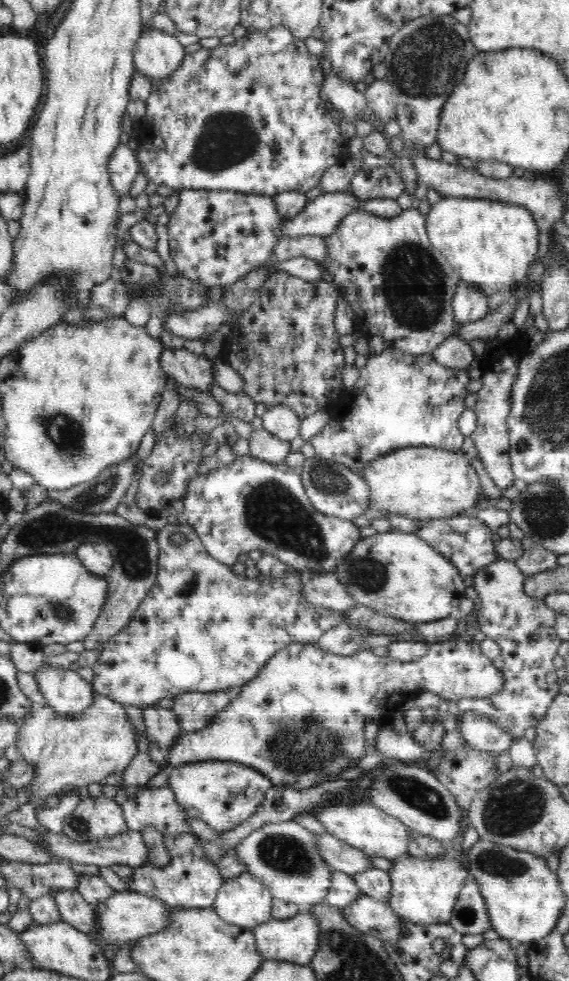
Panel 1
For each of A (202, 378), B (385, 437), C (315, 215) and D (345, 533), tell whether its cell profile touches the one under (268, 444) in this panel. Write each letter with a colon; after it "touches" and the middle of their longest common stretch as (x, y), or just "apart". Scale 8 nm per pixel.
A: apart
B: apart
C: apart
D: touches (263, 460)

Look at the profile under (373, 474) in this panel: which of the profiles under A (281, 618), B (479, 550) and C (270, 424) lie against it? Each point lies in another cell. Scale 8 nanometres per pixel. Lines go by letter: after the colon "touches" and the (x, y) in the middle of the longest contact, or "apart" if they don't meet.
A: apart
B: touches (424, 519)
C: apart

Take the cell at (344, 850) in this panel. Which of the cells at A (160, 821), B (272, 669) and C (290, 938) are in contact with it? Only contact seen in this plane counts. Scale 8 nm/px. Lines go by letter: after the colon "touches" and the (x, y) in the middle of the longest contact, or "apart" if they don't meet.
A: apart
B: apart
C: apart

